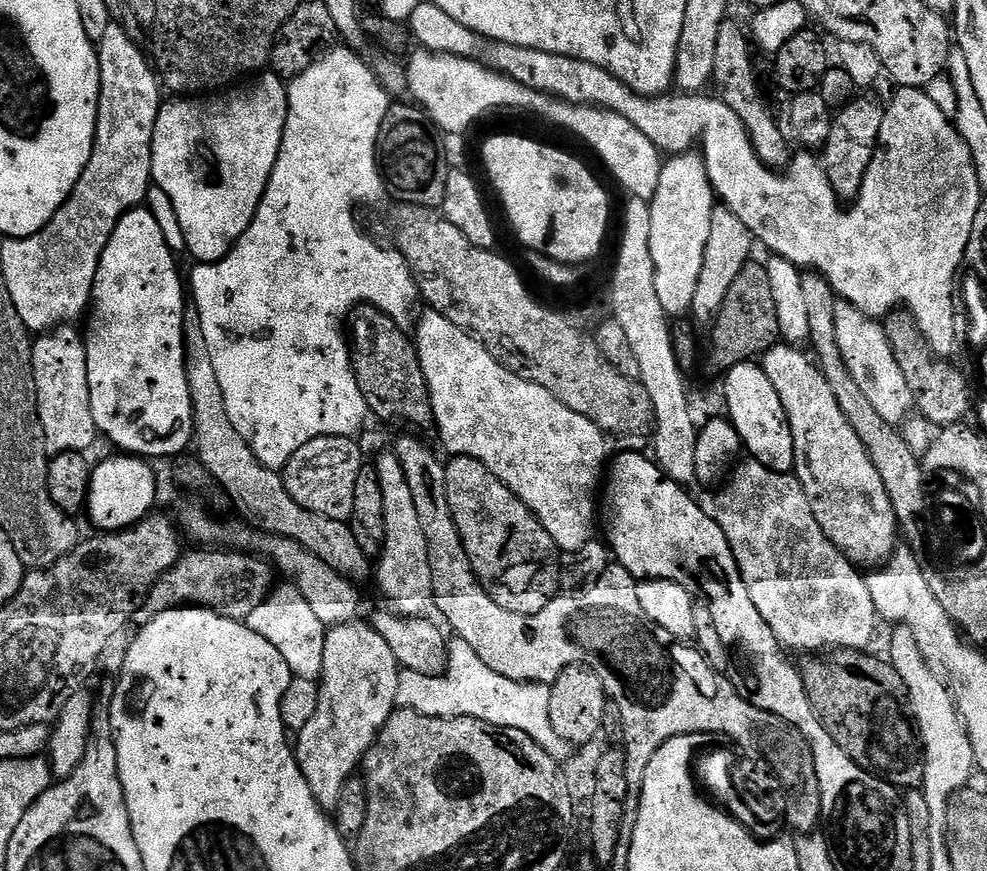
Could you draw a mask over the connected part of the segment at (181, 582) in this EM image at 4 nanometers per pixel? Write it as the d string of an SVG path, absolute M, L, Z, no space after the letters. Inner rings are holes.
M235 550L196 551L200 552L185 551L180 561L168 572L163 572L158 582L154 582L138 609L141 621L147 622L159 612L171 608L191 606L209 608L220 616L244 622L250 614L254 614L254 610L258 610L258 606L262 606L274 587L273 565L255 554Z

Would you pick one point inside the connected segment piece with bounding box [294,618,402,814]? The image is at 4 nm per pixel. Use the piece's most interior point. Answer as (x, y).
(359, 679)

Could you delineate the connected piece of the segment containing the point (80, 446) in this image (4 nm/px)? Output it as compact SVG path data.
M61 326L45 332L32 346L32 373L36 383L36 409L44 431L44 448L50 454L58 452L89 451L95 440L98 440L94 414L90 406L90 386L88 385L88 355L84 349L86 340L75 332L75 327Z

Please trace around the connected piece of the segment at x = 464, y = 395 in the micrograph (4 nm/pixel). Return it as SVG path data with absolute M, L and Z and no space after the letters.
M428 310L425 313L425 316L420 321L418 321L419 319L415 321L415 324L417 324L414 343L416 353L422 364L422 374L426 374L426 382L430 390L434 432L440 435L440 440L444 443L445 450L448 451L447 455L449 457L469 456L478 462L482 462L482 466L486 466L486 470L490 470L490 474L497 476L536 515L538 522L542 522L542 526L546 526L550 538L554 538L557 549L561 553L573 552L582 546L586 546L586 542L590 542L597 535L598 489L601 487L602 473L605 471L606 461L609 459L607 444L609 441L606 439L605 433L601 432L599 426L594 422L590 422L590 418L586 418L582 414L570 410L561 400L554 398L554 394L550 390L546 390L542 386L535 384L533 380L525 378L521 373L509 367L507 363L494 359L488 353L487 348L471 332L454 326L454 322L447 320L440 312Z

